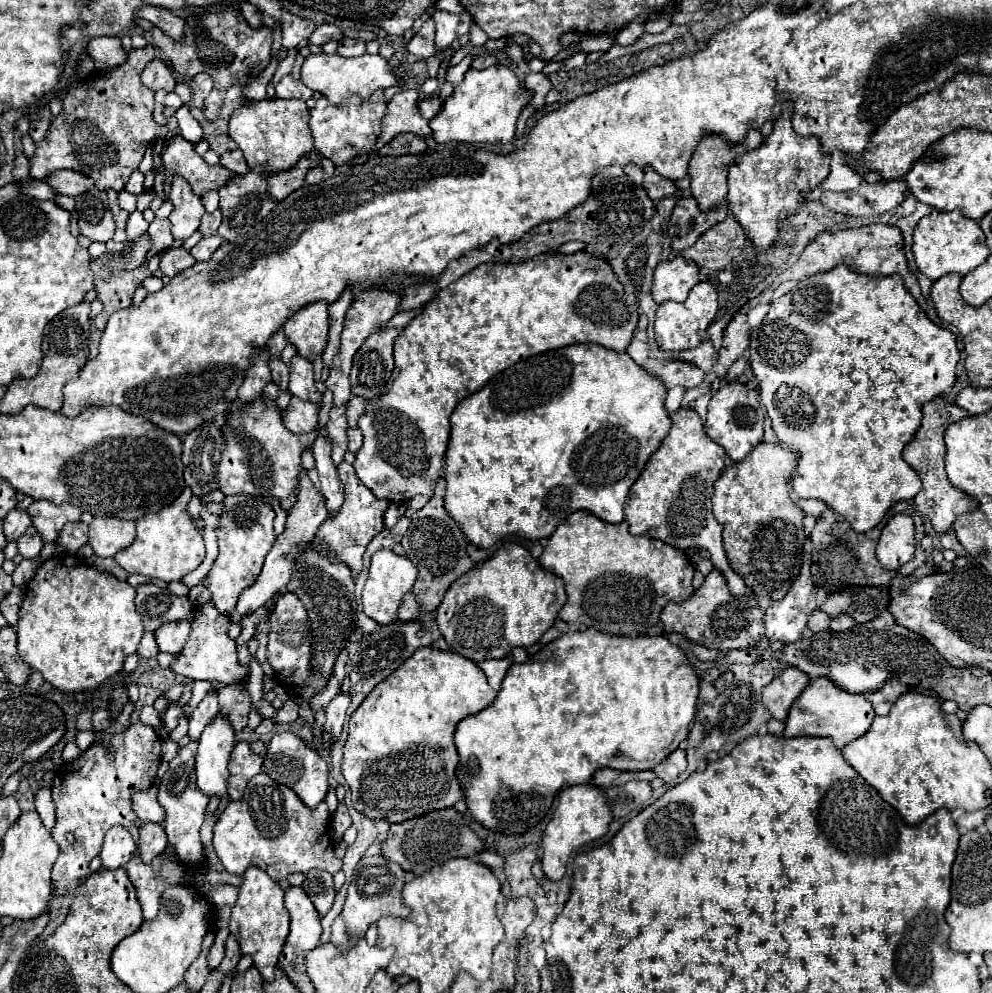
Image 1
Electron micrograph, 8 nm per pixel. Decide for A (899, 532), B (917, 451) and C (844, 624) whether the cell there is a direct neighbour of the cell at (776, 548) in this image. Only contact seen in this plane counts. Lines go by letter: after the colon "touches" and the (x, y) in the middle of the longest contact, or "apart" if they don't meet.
A: apart
B: apart
C: apart

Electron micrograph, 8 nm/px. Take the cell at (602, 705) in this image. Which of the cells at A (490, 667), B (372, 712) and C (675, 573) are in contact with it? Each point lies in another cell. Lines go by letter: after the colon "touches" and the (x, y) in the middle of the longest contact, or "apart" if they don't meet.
A: touches (504, 676)
B: touches (455, 743)
C: touches (615, 634)

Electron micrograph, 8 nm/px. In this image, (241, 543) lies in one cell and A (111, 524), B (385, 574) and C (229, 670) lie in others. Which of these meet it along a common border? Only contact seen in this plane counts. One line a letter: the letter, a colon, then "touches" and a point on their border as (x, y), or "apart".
A: apart
B: apart
C: touches (217, 609)

